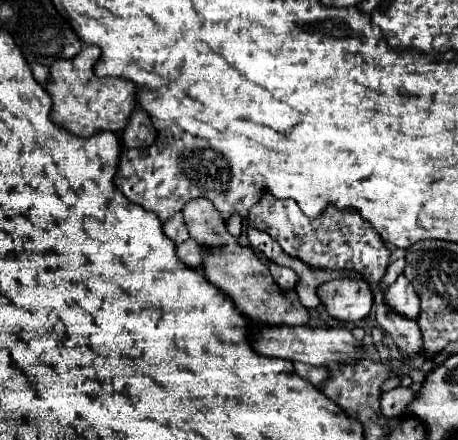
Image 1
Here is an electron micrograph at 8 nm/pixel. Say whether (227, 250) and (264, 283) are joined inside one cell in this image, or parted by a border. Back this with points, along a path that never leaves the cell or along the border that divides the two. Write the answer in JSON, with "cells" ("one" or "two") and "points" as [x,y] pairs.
{"cells":"one","points":[[245,284]]}

